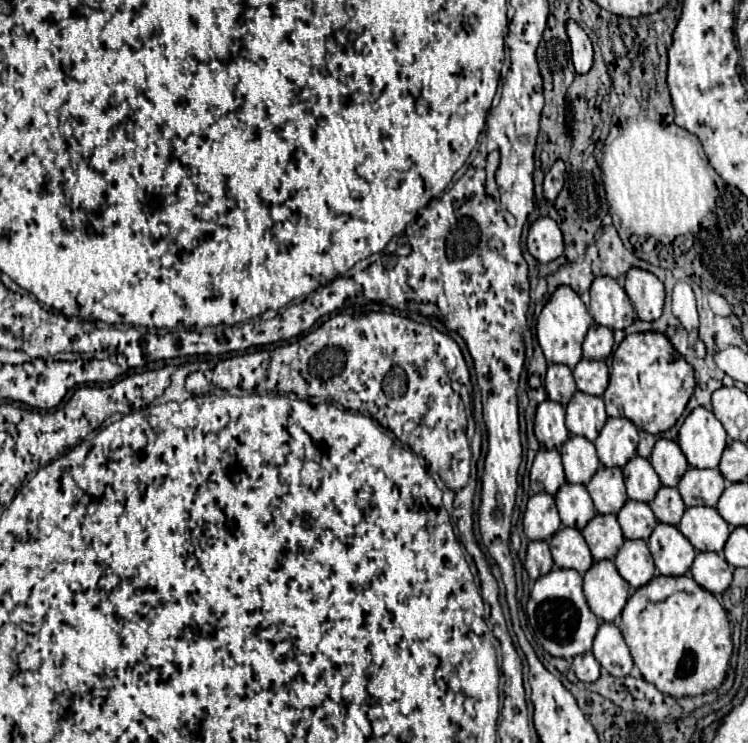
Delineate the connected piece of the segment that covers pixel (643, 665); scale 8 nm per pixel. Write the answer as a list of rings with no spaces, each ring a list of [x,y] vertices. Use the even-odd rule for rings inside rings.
[[[656,576],[652,582],[638,588],[626,602],[618,628],[632,652],[634,664],[642,672],[642,678],[666,696],[700,696],[716,690],[726,678],[732,656],[732,630],[726,610],[718,604],[716,596],[702,590],[690,576]]]

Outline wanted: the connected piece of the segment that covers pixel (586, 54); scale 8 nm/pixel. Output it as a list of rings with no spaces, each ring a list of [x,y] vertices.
[[[572,20],[568,22],[566,30],[568,30],[568,36],[570,36],[570,44],[572,44],[572,62],[574,62],[576,72],[580,76],[582,74],[588,74],[590,68],[592,68],[592,64],[594,64],[592,42],[586,36],[586,32],[578,24],[574,24]]]

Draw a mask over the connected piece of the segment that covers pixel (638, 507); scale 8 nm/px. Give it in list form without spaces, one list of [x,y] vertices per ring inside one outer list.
[[[628,500],[618,512],[618,524],[626,540],[648,540],[658,522],[648,504]]]

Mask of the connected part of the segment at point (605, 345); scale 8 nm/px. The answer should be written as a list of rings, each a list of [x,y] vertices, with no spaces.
[[[592,326],[584,338],[582,352],[586,360],[606,360],[612,354],[612,330],[604,326]]]

